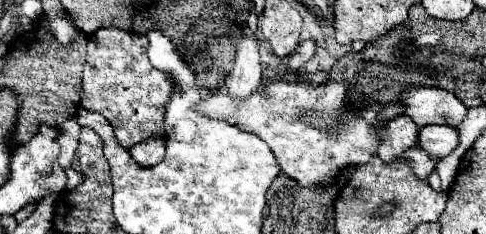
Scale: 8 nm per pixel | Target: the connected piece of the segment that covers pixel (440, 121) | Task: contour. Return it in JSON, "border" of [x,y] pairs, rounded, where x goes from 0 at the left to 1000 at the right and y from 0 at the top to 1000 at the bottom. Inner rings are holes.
{"border":[[[860,372],[840,397],[827,397],[823,423],[835,449],[835,491],[844,491],[860,543],[872,534],[942,543],[963,483],[963,457],[955,457],[947,423],[897,372]]]}

